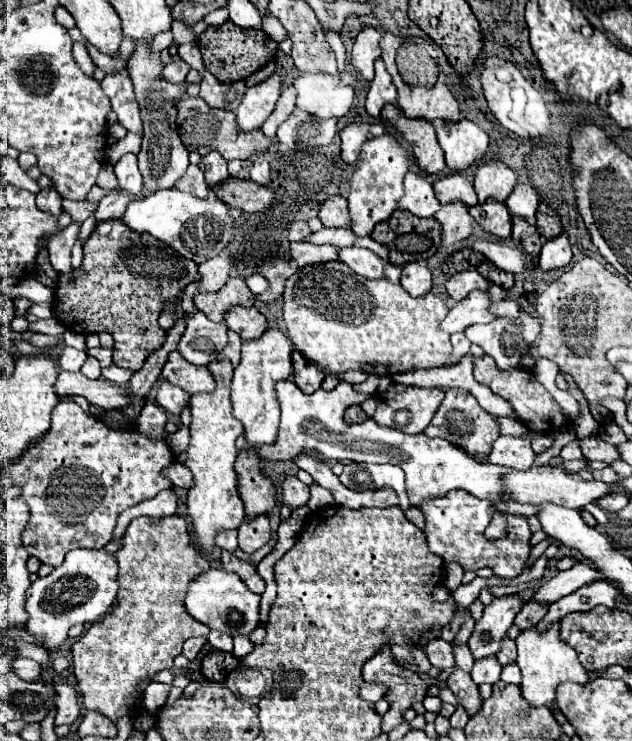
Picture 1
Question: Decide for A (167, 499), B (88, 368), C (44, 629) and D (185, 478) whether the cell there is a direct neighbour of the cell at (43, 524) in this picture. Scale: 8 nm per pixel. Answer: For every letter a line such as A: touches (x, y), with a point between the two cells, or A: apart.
A: touches (136, 504)
B: apart
C: touches (78, 548)
D: touches (165, 477)

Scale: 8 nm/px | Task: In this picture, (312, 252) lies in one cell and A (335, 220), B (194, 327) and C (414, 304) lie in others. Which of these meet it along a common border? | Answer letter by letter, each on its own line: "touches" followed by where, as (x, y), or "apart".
A: apart
B: apart
C: touches (319, 263)

